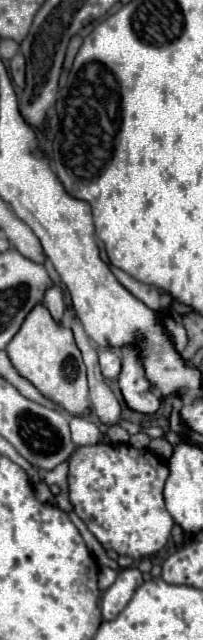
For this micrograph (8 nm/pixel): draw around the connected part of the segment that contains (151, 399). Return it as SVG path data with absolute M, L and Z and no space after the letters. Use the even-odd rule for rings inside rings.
M122 348L122 372L118 376L118 384L130 410L142 414L158 412L160 398L152 394L150 382L144 378L144 368L138 360L136 348Z

